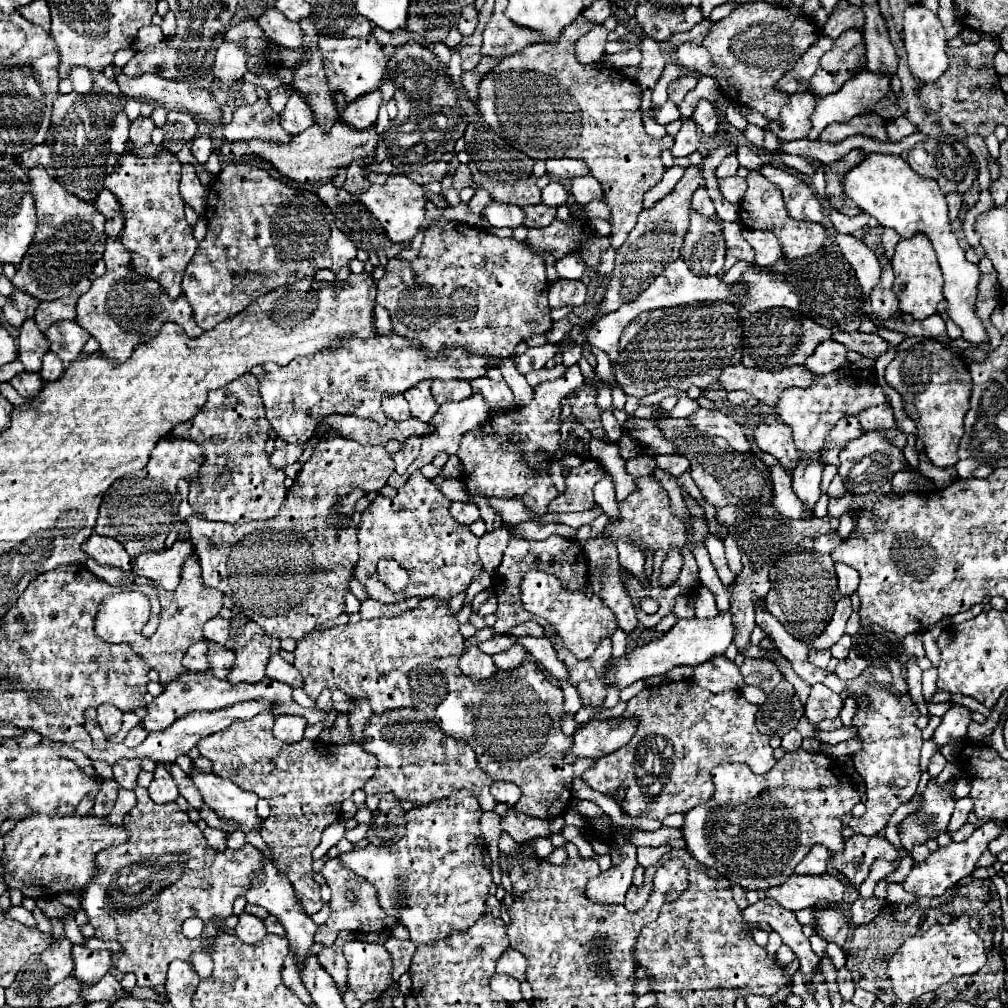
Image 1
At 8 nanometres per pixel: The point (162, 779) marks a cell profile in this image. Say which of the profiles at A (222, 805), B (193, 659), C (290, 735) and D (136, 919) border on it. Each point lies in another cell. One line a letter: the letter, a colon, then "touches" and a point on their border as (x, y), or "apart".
A: apart
B: apart
C: apart
D: touches (155, 801)

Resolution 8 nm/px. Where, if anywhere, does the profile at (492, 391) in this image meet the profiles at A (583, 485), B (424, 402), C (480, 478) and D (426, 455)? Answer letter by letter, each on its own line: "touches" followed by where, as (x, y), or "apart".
A: apart
B: apart
C: touches (504, 411)
D: touches (484, 399)

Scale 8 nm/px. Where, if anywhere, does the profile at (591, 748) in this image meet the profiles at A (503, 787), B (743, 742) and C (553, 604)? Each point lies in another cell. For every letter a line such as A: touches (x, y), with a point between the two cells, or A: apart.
A: apart
B: touches (629, 739)
C: apart

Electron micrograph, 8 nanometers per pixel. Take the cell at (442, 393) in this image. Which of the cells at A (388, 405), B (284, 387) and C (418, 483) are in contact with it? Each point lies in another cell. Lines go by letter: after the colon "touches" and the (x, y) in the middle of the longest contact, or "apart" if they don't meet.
A: apart
B: touches (451, 378)
C: apart

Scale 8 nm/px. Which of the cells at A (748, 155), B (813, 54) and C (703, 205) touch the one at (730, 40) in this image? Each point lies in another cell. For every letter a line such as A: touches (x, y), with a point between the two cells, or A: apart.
A: apart
B: touches (793, 67)
C: apart

